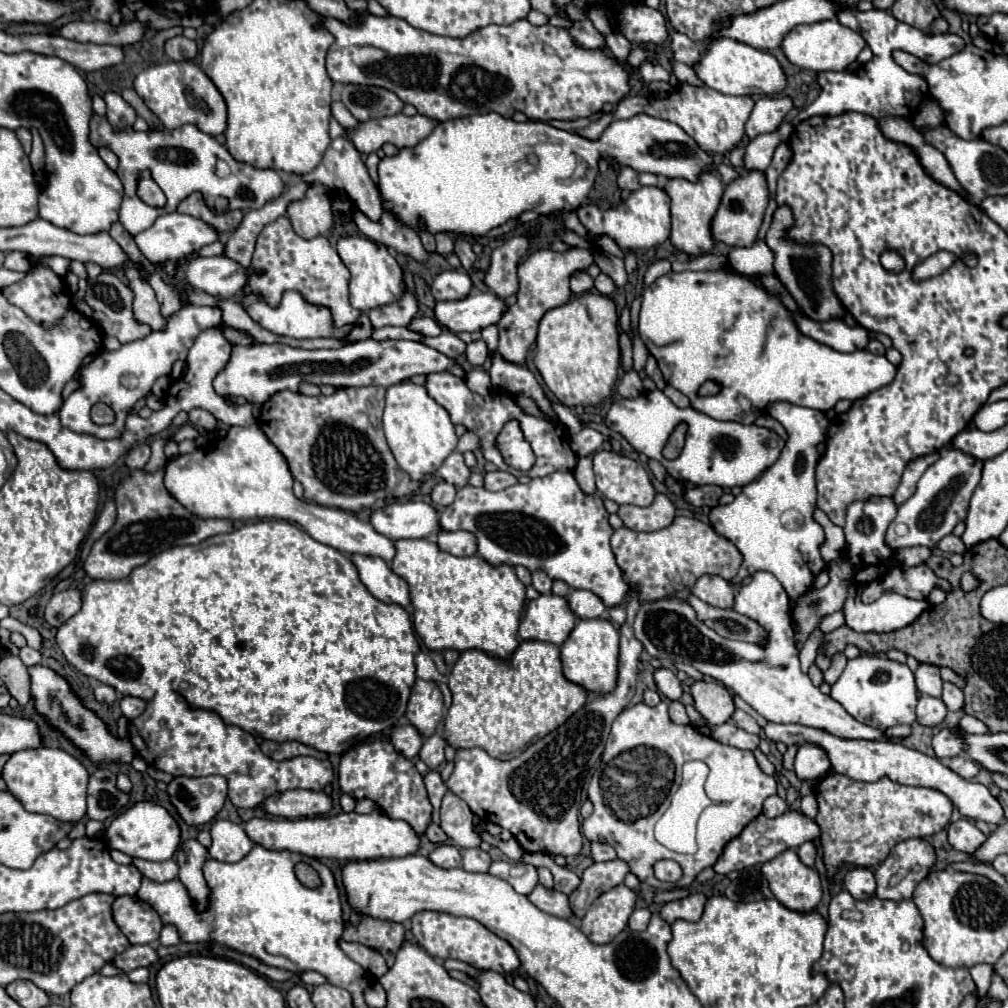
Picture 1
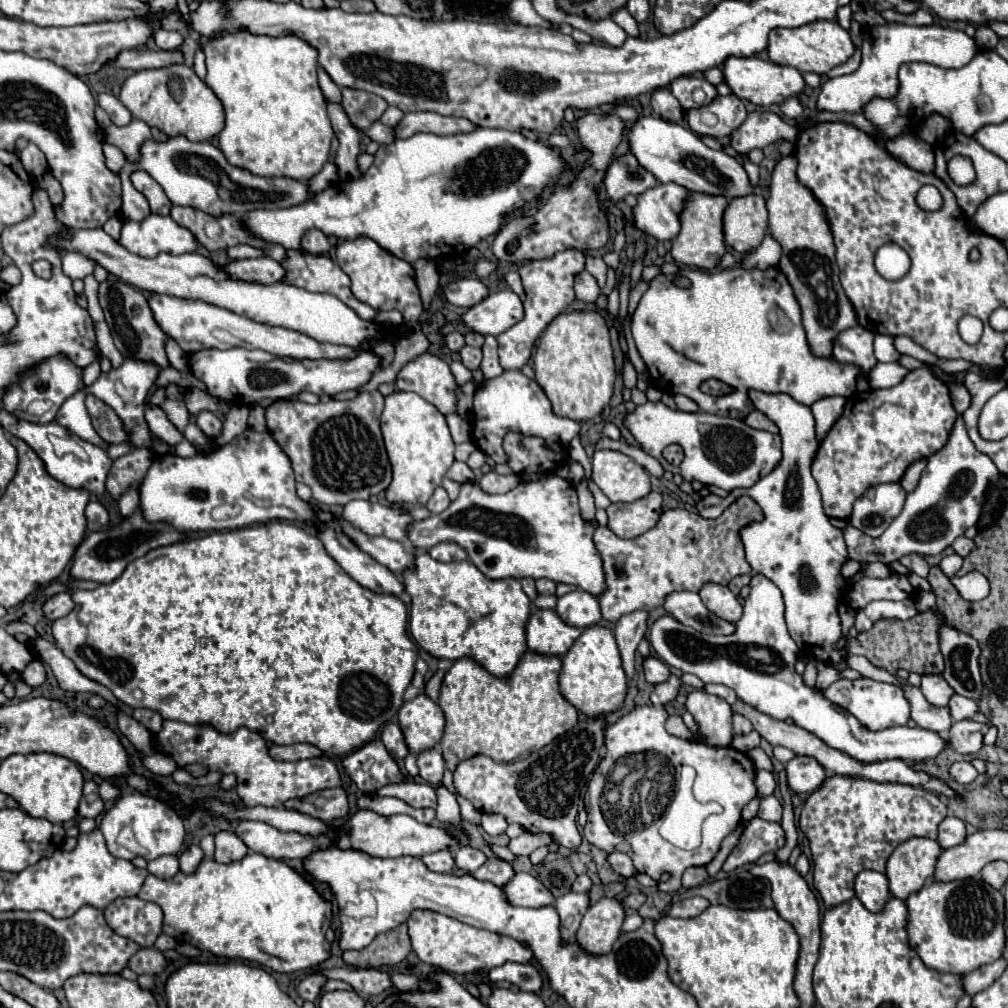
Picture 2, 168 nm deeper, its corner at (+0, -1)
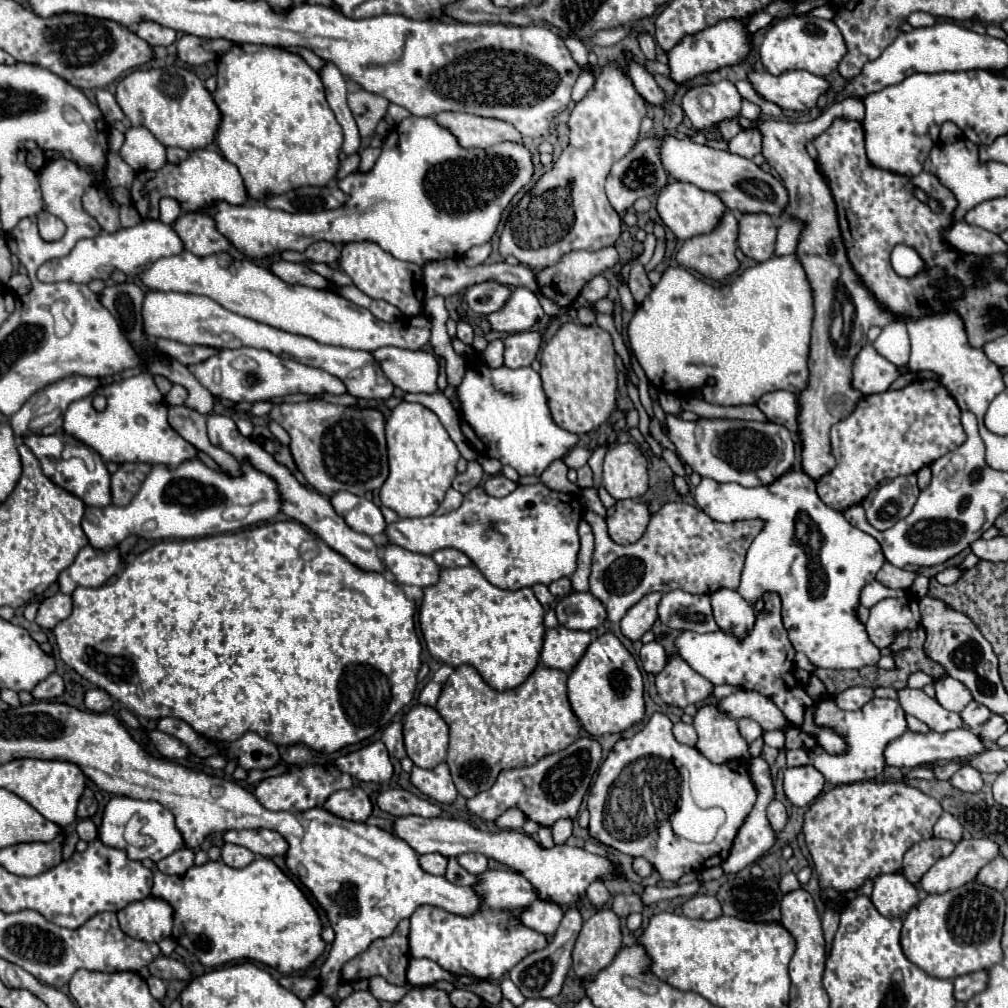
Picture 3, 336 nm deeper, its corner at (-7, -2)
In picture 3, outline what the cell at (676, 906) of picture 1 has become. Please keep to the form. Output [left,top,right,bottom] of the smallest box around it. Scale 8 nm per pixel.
[683,894,721,920]

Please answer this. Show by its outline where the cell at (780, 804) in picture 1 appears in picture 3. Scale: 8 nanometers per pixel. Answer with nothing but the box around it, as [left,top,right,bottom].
[767,800,787,832]

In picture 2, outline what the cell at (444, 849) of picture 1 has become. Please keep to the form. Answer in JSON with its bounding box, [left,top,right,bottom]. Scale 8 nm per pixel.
[422,849,456,873]

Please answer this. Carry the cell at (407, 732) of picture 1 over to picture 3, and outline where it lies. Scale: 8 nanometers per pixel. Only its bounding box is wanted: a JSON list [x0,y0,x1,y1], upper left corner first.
[381,722,405,760]

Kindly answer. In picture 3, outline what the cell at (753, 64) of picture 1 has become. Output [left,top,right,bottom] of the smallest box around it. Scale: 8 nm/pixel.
[749,70,831,112]

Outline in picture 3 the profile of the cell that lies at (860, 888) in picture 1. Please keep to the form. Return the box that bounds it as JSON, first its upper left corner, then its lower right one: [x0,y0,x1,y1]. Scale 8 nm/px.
[871,872,919,918]

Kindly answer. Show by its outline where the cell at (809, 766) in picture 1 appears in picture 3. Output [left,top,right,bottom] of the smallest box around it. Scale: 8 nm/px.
[783,764,825,806]

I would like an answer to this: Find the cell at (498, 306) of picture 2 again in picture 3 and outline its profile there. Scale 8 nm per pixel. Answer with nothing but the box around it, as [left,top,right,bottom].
[487,288,545,332]

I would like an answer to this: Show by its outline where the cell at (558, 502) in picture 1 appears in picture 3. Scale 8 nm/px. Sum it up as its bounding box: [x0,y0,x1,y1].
[385,484,583,590]

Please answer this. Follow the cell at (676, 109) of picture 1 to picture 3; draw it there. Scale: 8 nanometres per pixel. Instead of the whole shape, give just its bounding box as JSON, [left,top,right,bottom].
[719,118,741,140]

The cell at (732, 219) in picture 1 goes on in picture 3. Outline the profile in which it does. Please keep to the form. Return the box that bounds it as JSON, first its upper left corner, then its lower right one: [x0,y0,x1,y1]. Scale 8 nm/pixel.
[739,214,777,262]

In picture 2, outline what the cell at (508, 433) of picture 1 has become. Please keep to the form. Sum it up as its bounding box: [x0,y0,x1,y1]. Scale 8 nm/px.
[472,371,580,463]

